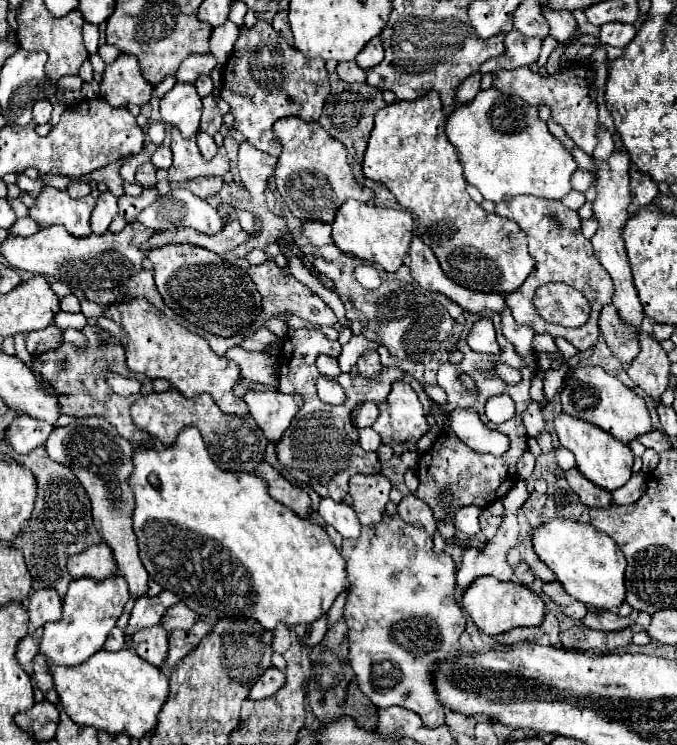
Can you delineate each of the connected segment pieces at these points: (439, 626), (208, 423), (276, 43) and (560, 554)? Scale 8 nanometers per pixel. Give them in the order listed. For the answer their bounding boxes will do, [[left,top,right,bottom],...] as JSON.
[[341,513,467,727],[131,389,269,473],[221,21,329,157],[533,519,627,611]]

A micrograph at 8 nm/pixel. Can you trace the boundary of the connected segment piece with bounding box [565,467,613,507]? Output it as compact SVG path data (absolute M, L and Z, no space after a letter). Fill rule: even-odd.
M575 467L565 471L565 479L567 479L569 487L579 495L581 503L585 503L587 507L603 507L603 505L607 507L613 503L609 491L603 491L601 487L591 485L591 481L583 479L583 475L579 475L579 471Z

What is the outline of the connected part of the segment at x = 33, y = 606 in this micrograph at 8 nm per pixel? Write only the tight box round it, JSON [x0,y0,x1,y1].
[27,589,61,633]

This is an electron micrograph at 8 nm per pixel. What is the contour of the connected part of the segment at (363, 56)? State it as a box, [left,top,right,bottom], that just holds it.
[355,37,385,69]

